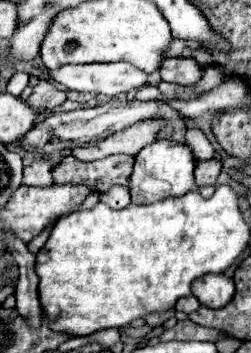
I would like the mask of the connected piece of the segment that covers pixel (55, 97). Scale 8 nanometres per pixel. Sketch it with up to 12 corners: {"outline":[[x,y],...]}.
{"outline":[[40,79],[28,103],[38,111],[60,107],[66,91]]}

